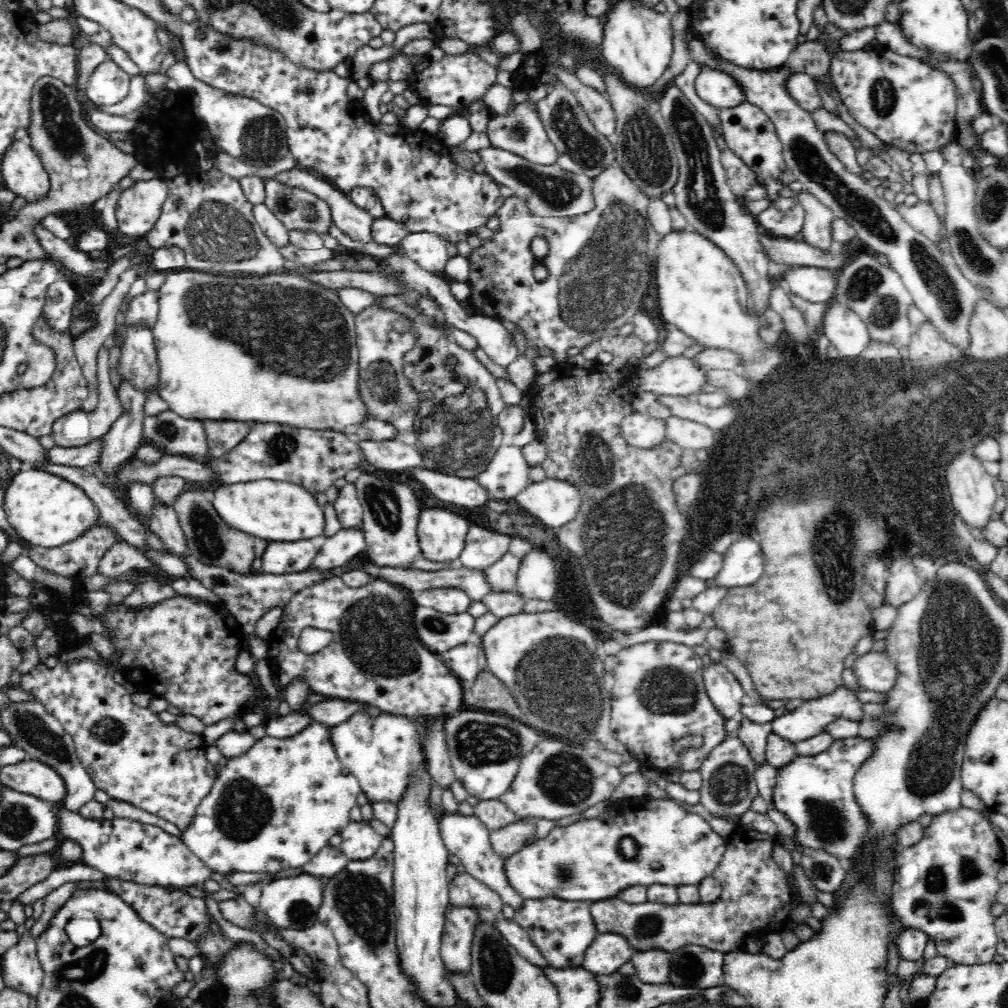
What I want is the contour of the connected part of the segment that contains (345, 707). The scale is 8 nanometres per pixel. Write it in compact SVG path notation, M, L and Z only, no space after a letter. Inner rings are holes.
M327 698L317 704L306 704L302 712L308 713L310 717L319 723L330 727L336 726L344 720L348 720L352 714L366 710L367 705L358 701L346 701L342 699Z

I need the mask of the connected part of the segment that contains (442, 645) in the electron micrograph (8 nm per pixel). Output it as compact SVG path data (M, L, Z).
M414 605L413 614L417 637L436 654L475 640L475 618L469 611L448 615L426 606Z

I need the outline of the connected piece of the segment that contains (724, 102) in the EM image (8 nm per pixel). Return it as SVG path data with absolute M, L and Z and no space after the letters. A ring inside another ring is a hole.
M704 66L704 69L700 71L700 74L695 80L696 98L705 100L710 106L714 106L718 110L724 110L724 108L734 108L738 104L742 104L745 101L744 91L742 87L725 72L719 70L712 70Z

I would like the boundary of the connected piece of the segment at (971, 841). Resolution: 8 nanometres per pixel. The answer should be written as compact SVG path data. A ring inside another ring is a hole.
M962 805L958 810L942 812L933 815L931 823L924 830L922 840L918 844L901 848L895 858L895 872L893 874L893 884L890 890L890 900L892 901L892 911L901 920L905 929L923 930L936 944L937 954L949 958L955 964L988 964L996 956L997 934L995 932L995 918L990 913L990 907L997 902L996 895L1000 890L1000 881L996 878L998 871L1005 864L1001 853L999 836L996 834L995 826L988 819L987 813L980 813L973 809L968 809Z

